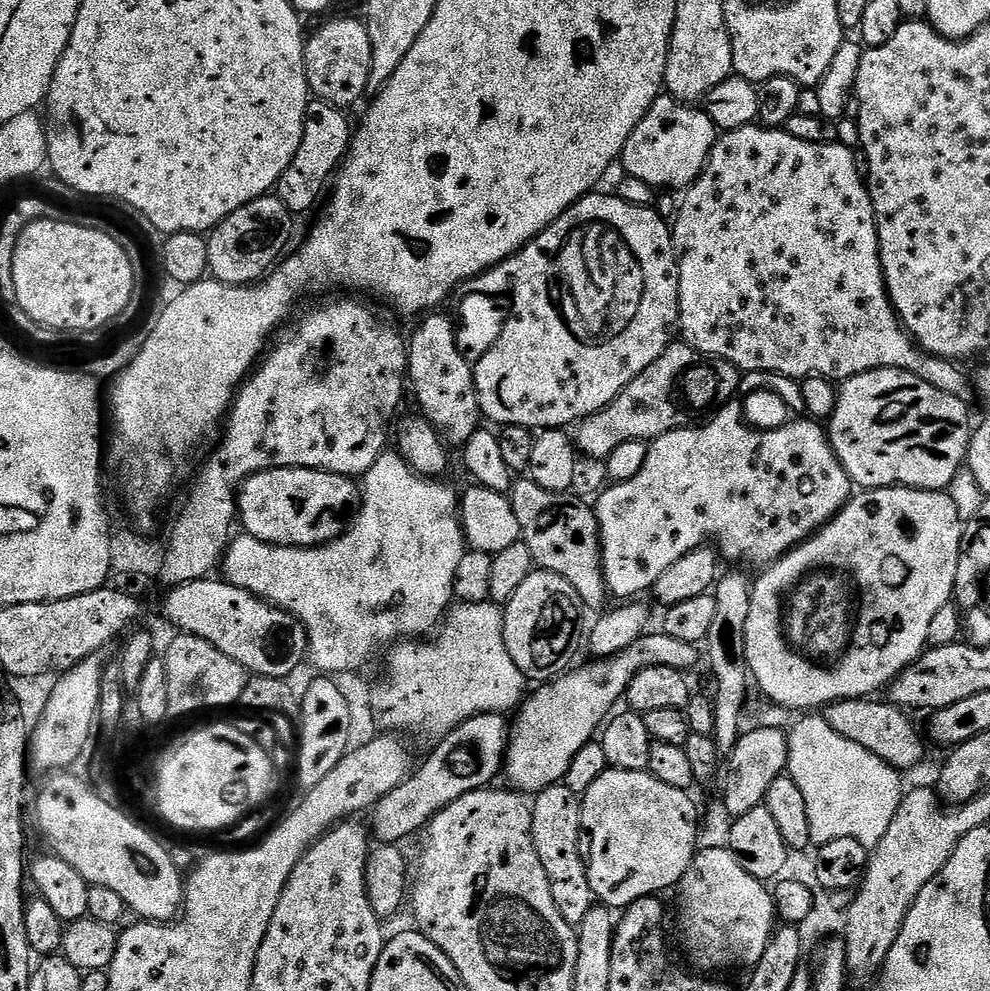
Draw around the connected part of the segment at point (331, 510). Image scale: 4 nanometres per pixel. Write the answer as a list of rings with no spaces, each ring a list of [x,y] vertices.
[[[267,468],[264,472],[255,472],[250,479],[245,482],[238,493],[238,520],[243,531],[247,535],[258,538],[267,544],[275,544],[278,548],[317,548],[320,544],[329,544],[332,540],[337,540],[343,532],[348,531],[349,524],[352,523],[360,506],[362,499],[361,489],[357,481],[350,476],[339,476],[333,472],[323,472],[317,468]]]

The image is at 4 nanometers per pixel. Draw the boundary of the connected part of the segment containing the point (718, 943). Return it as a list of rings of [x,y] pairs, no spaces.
[[[727,846],[701,847],[690,862],[686,874],[678,885],[680,892],[680,940],[688,956],[700,968],[736,968],[739,964],[755,966],[766,951],[778,917],[773,893],[763,880],[742,870],[742,862]]]

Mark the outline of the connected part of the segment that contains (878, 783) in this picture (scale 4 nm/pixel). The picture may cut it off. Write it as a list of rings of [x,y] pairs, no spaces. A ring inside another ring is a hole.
[[[804,714],[793,726],[788,738],[787,775],[798,782],[810,817],[812,844],[834,842],[834,838],[855,838],[862,846],[873,849],[890,830],[894,814],[904,798],[905,785],[900,785],[901,773],[879,760],[870,750],[842,738],[820,714]]]

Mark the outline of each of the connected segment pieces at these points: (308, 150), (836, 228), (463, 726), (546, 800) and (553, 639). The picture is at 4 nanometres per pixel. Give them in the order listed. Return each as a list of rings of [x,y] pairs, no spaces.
[[[313,99],[308,105],[306,122],[302,130],[302,146],[298,146],[298,154],[294,154],[294,162],[286,166],[280,181],[276,183],[275,195],[289,208],[292,213],[308,212],[316,204],[320,195],[325,195],[330,181],[335,177],[339,167],[344,162],[344,157],[350,151],[354,135],[353,125],[348,125],[348,120],[341,109],[325,100]]]
[[[759,123],[747,124],[733,132],[724,132],[717,139],[708,164],[698,179],[683,193],[684,205],[676,216],[676,224],[671,225],[672,241],[676,247],[676,258],[680,261],[680,327],[679,335],[683,343],[689,344],[701,357],[715,358],[730,362],[741,373],[771,372],[777,376],[791,376],[800,382],[805,377],[823,376],[831,382],[843,382],[858,374],[866,374],[879,368],[906,370],[922,382],[930,382],[934,390],[950,394],[963,404],[971,405],[974,400],[974,384],[964,372],[956,372],[957,365],[940,356],[930,356],[911,336],[900,322],[900,317],[892,308],[888,297],[888,287],[884,281],[884,271],[880,261],[880,243],[876,229],[876,215],[872,199],[868,193],[865,177],[862,175],[858,156],[853,149],[839,142],[835,144],[815,144],[794,138],[787,130],[766,128]]]
[[[501,713],[475,716],[462,722],[453,732],[448,732],[437,743],[440,745],[425,758],[424,765],[421,768],[419,765],[407,780],[403,780],[390,794],[386,794],[386,798],[382,798],[375,808],[371,809],[372,824],[370,823],[370,828],[375,839],[377,836],[380,844],[399,845],[404,842],[400,840],[414,835],[415,832],[417,835],[423,830],[439,812],[446,810],[446,806],[450,806],[450,802],[458,802],[458,798],[462,798],[462,794],[470,794],[479,788],[489,787],[495,781],[493,780],[495,776],[498,776],[503,769],[504,757],[507,755],[507,733],[508,722]]]
[[[561,782],[535,793],[532,804],[534,850],[538,850],[538,858],[542,858],[542,870],[546,870],[546,878],[550,878],[550,894],[554,894],[554,906],[558,906],[558,914],[562,914],[564,921],[573,926],[586,918],[586,913],[594,903],[586,856],[582,851],[581,803],[581,797]]]
[[[537,570],[518,586],[510,602],[503,605],[506,650],[514,658],[514,666],[529,681],[551,682],[573,667],[576,655],[582,652],[580,612],[582,605],[574,586],[553,572]]]

